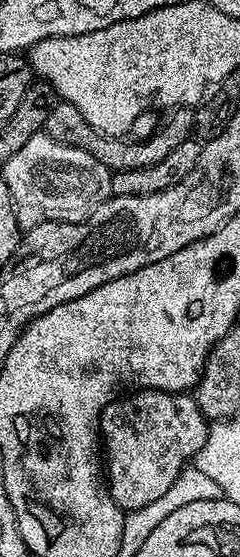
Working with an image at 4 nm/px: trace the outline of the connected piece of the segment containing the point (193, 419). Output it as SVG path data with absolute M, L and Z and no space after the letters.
M137 389L129 394L133 395L122 394L106 405L99 428L103 440L103 459L107 464L109 492L126 513L143 509L143 505L151 505L151 501L167 493L175 477L179 477L184 467L190 466L199 449L206 447L209 442L209 423L192 394L148 389Z

